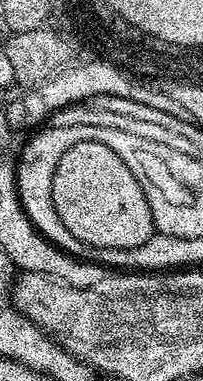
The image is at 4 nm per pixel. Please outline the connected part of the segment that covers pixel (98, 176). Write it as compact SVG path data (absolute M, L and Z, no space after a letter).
M78 141L62 153L58 169L54 169L54 209L62 217L62 225L91 247L102 249L134 249L152 234L154 224L146 193L134 181L134 173L110 150L110 145L98 141Z

